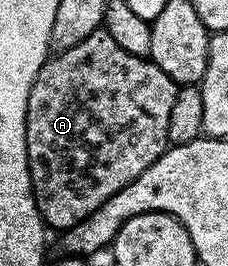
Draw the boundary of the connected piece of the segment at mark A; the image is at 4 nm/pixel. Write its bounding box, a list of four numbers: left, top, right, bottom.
[25,28,176,232]

